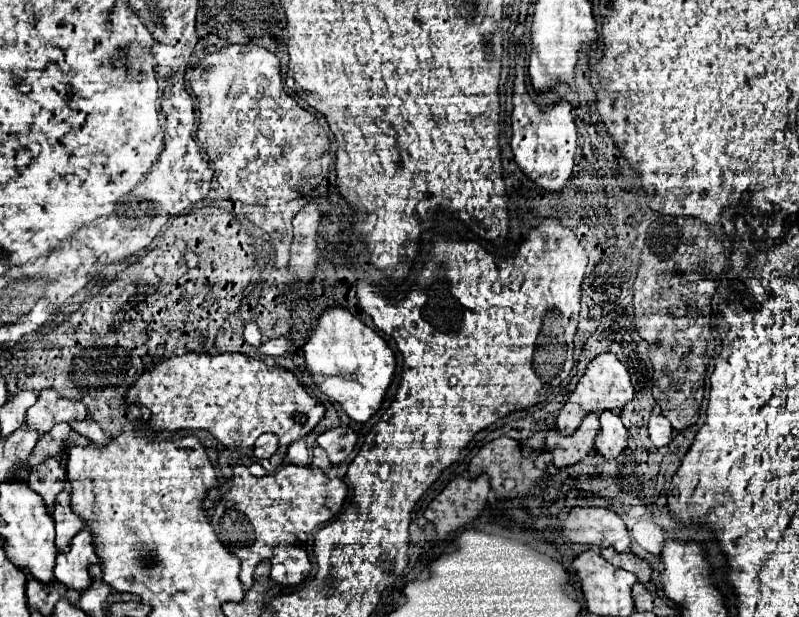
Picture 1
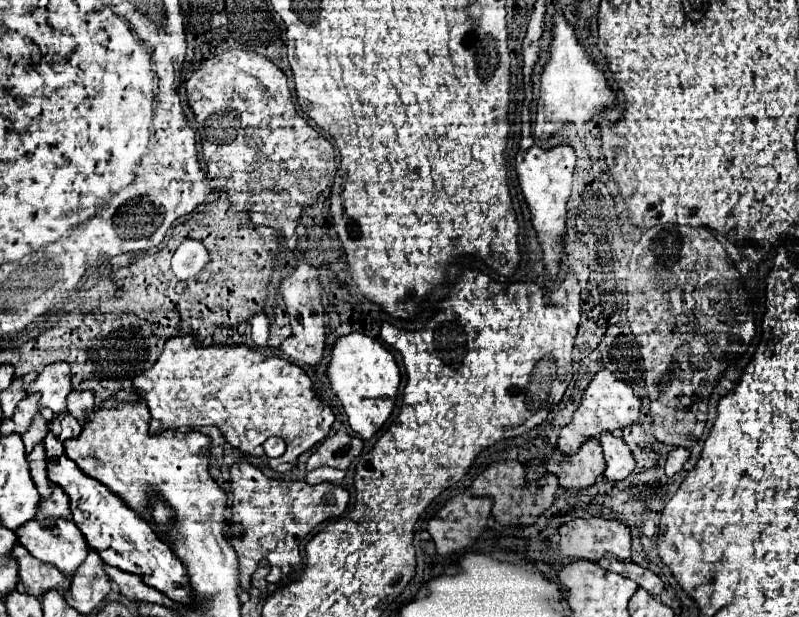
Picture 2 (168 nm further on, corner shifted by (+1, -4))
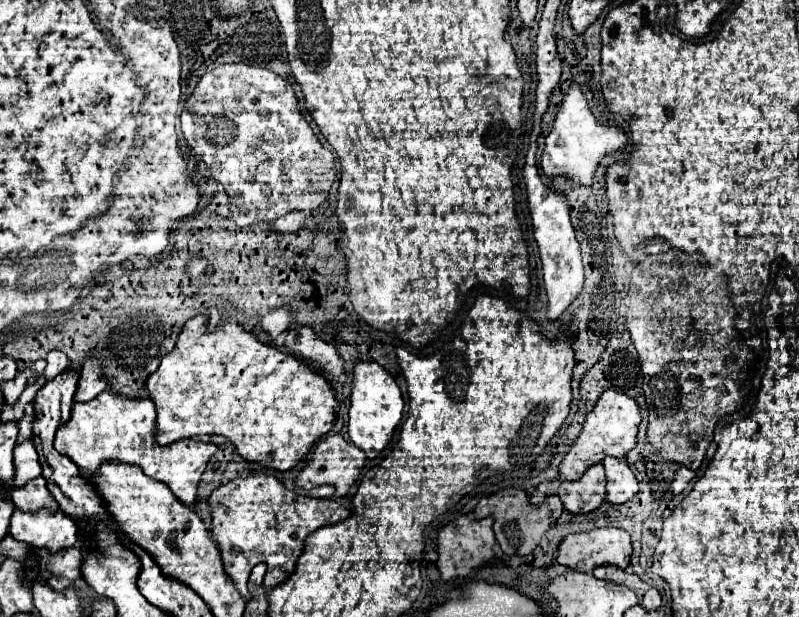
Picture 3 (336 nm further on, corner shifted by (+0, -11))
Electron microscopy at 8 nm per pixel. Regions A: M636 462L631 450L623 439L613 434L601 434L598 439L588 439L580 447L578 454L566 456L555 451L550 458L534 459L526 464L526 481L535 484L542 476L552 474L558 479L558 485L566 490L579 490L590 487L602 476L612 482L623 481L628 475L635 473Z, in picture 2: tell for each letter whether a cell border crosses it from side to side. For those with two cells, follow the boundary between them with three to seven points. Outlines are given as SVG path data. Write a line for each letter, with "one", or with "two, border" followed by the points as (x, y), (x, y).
A: two, border (598, 439), (605, 462), (603, 475)

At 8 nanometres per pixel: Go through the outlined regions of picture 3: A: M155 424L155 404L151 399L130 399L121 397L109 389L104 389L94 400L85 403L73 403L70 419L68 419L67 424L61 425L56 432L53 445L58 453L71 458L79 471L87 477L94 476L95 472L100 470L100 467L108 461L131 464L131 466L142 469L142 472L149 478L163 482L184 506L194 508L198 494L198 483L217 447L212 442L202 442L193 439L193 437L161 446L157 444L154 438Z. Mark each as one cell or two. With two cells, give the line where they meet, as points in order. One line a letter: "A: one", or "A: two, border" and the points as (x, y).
A: one

